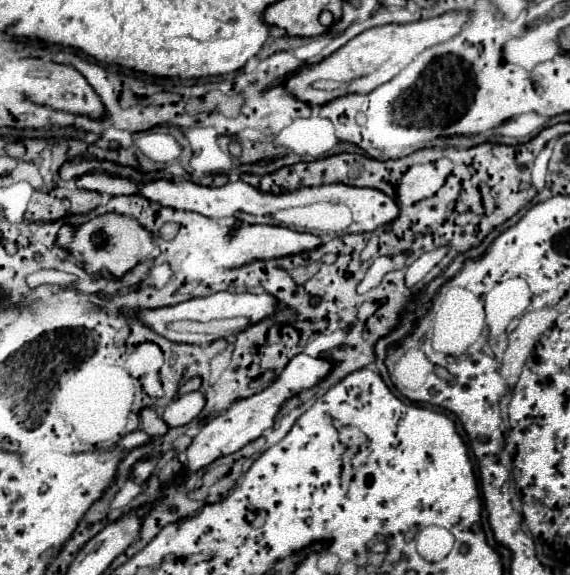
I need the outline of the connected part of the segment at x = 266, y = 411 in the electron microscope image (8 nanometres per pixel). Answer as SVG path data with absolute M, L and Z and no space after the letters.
M303 352L293 356L289 360L289 364L285 366L285 370L273 380L271 386L267 386L259 394L253 394L249 398L233 402L233 406L227 412L221 412L219 416L211 418L201 428L201 432L193 438L191 446L185 452L185 456L187 456L187 464L185 464L187 472L197 472L197 470L209 466L211 462L215 462L217 458L233 454L233 452L241 450L245 444L257 440L267 428L273 426L275 416L277 416L279 408L285 404L285 400L289 400L291 396L297 396L301 390L317 386L325 376L331 374L331 370L333 370L333 362L327 360L327 358L313 358L313 356L307 356Z

